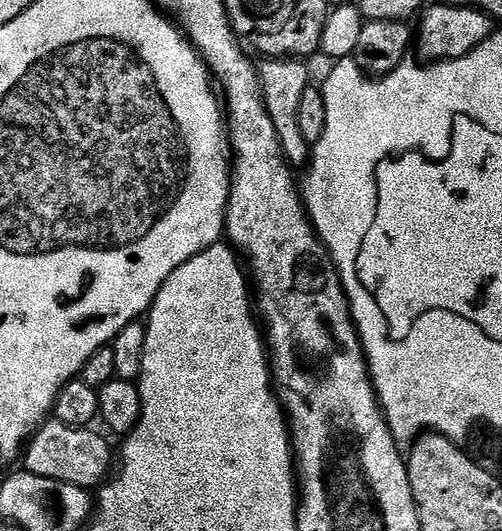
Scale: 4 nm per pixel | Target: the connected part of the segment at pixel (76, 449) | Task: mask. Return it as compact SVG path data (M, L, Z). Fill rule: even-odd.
M56 419L45 424L29 438L23 450L24 472L34 473L47 479L59 479L75 487L93 491L105 484L110 476L109 464L114 464L115 449L105 437L96 433L96 428L76 429L59 423ZM109 473L109 474L108 474Z

